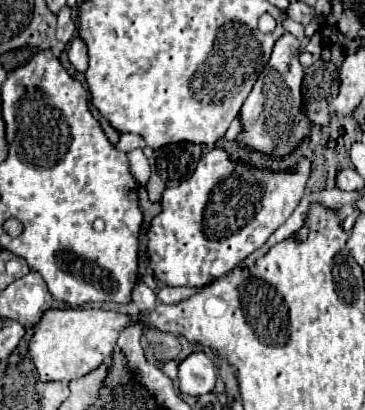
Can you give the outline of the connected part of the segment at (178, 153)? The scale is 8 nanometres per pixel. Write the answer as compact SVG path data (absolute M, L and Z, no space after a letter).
M167 144L153 152L149 158L151 164L151 178L147 182L147 192L151 202L161 202L163 192L169 186L181 184L187 176L195 172L195 166L201 160L201 146L199 144Z

